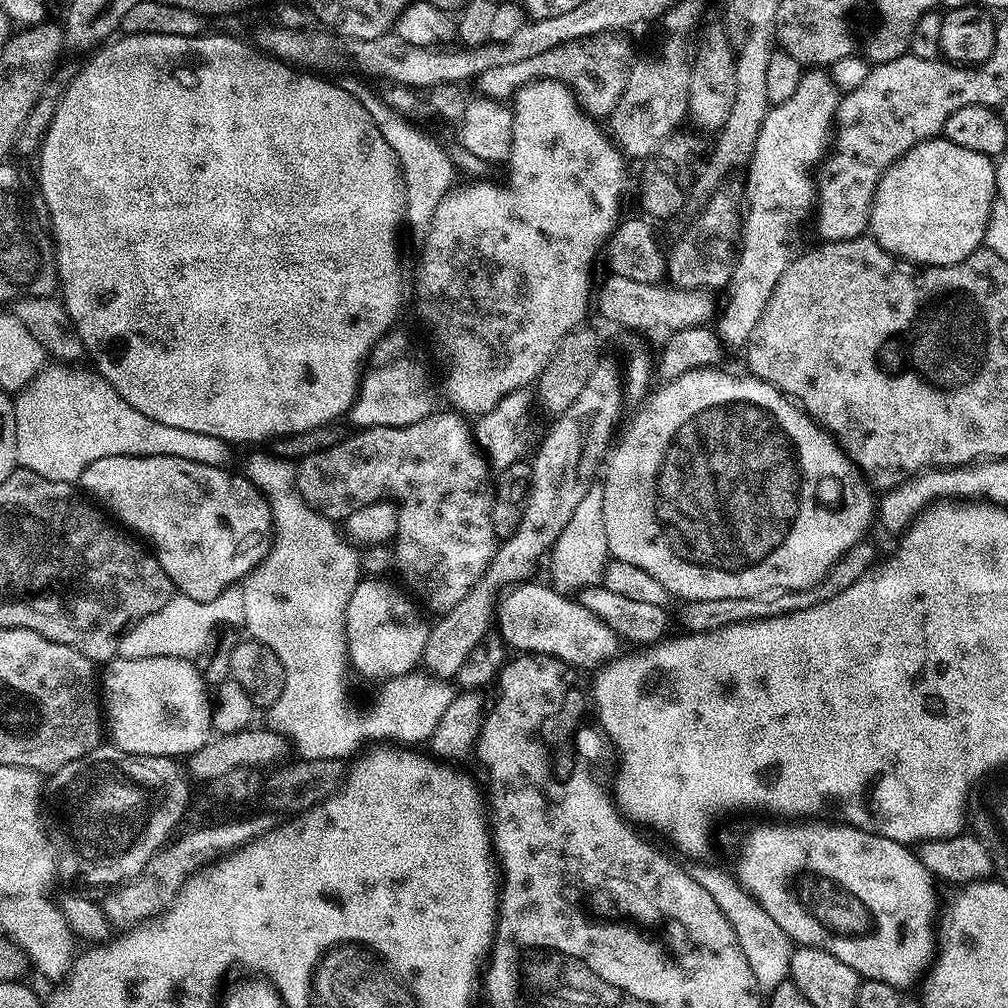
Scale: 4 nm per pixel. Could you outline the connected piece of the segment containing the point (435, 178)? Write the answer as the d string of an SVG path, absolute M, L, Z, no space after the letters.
M344 76L339 77L338 83L342 90L352 92L362 106L366 106L366 114L374 118L374 126L382 130L382 138L390 145L390 150L396 152L396 161L400 163L400 170L404 178L404 195L406 197L406 224L420 234L427 233L435 211L442 202L442 198L452 191L452 162L444 153L443 148L426 133L412 125L413 121L406 116L398 115L389 104L379 95L376 96L359 80L361 77Z

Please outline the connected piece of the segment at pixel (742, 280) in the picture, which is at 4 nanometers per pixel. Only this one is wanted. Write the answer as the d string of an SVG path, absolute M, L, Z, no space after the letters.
M810 68L801 75L794 94L780 104L771 105L766 118L760 124L749 161L751 164L748 168L746 194L744 193L746 211L741 225L741 247L737 268L728 285L730 296L726 306L721 307L714 324L719 339L725 345L747 345L752 331L758 324L758 319L766 308L766 302L773 293L774 286L781 280L782 275L793 261L794 251L792 252L791 244L794 234L808 214L811 215L818 196L810 167L816 162L818 164L825 157L827 146L829 149L836 120L836 109L839 108L841 99L840 90L833 82L833 77L825 69Z

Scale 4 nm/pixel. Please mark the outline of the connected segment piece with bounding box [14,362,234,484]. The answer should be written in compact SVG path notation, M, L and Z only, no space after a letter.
M52 362L40 369L40 373L29 384L25 384L15 397L16 405L16 463L19 467L30 470L34 474L42 474L42 478L50 478L54 482L67 484L79 481L80 475L90 466L90 462L98 462L98 458L114 458L115 456L169 456L170 458L186 458L186 462L202 462L202 466L218 466L228 468L231 465L233 445L222 438L214 438L214 434L198 434L194 430L182 430L178 426L162 426L162 422L154 422L154 418L146 418L142 410L134 410L114 386L105 382L104 377L95 371L83 372L80 366L69 366L67 363Z

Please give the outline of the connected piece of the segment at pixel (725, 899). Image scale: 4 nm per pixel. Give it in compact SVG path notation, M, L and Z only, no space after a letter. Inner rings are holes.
M692 862L687 865L688 873L700 886L709 891L718 908L726 914L727 921L734 926L735 937L746 954L750 968L754 971L757 989L771 993L784 980L789 979L790 958L793 944L778 922L762 909L761 904L734 881L733 875L720 868L708 866L706 862Z

